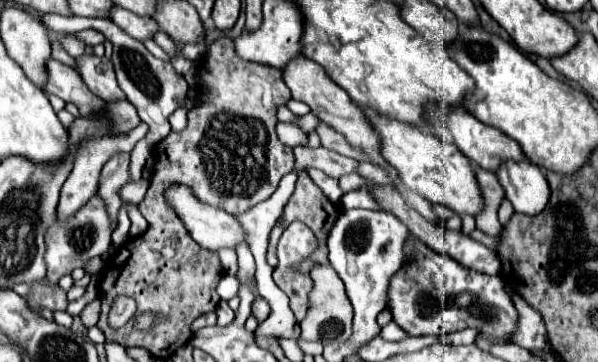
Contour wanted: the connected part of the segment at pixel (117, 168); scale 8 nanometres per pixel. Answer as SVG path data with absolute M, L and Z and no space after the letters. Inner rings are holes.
M118 153L104 165L102 175L100 175L98 195L106 201L106 209L114 223L116 223L118 209L122 205L122 199L118 197L118 189L130 181L128 163L130 163L130 153Z

